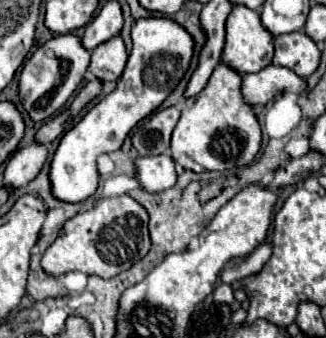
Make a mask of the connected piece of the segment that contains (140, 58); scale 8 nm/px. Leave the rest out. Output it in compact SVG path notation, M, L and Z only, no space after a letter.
M167 17L137 19L131 31L133 49L127 67L119 77L117 89L99 101L71 131L67 131L53 155L51 187L59 201L77 203L91 197L99 183L97 157L101 153L117 151L129 131L147 115L151 115L179 85L193 59L195 41L183 25Z

